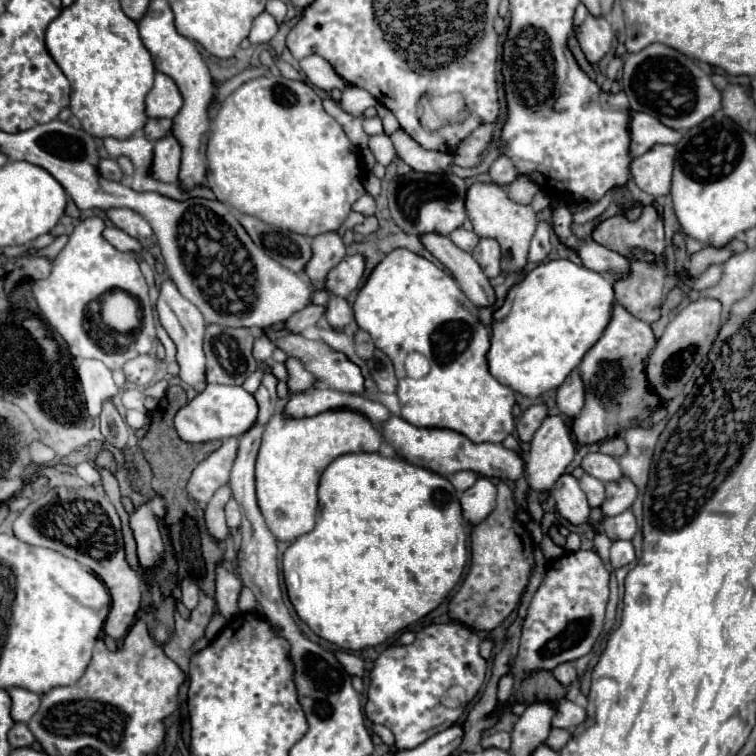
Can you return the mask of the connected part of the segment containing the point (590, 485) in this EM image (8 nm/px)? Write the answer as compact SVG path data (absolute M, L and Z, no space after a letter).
M587 473L581 477L581 489L587 495L591 507L599 507L605 501L605 483Z

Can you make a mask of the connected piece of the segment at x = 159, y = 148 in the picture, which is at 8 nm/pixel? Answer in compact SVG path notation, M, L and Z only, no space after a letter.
M173 135L155 141L151 177L163 183L175 183L181 165L181 147Z

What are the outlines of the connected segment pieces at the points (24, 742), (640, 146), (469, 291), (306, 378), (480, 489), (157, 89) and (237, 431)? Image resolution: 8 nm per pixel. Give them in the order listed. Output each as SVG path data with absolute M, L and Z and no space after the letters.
M15 723L15 725L9 729L7 737L9 737L9 745L11 745L13 749L17 749L17 747L29 747L29 745L35 741L25 723Z
M633 113L631 119L631 155L643 155L657 143L677 145L681 139L681 131L669 131L663 123L657 123L649 113Z
M421 233L419 241L435 259L439 259L451 271L465 295L469 295L469 299L477 307L495 303L495 293L489 285L489 279L471 253L459 249L447 235L441 233Z
M289 355L287 361L285 361L285 367L287 367L287 387L289 387L289 395L295 395L295 393L303 393L303 391L309 391L315 387L315 383L319 381L297 357Z
M479 477L475 485L469 487L459 499L463 507L463 517L473 525L479 523L493 511L495 497L497 497L497 487L491 483L491 479Z
M155 73L155 83L145 97L145 115L149 119L161 119L161 117L173 119L179 113L181 105L183 99L173 79L169 79L163 73Z
M207 385L175 413L175 431L185 443L203 443L213 439L241 437L257 417L257 403L243 387Z

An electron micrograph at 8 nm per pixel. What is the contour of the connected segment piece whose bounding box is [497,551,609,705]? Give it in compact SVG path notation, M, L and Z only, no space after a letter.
M573 551L573 553L565 553L563 557L559 557L547 569L547 575L545 575L541 587L535 591L535 595L531 599L525 623L523 623L523 635L521 635L517 663L513 665L513 675L507 675L499 683L499 693L497 693L499 705L509 701L511 689L513 689L515 681L523 679L523 673L537 671L537 669L553 671L559 663L575 661L575 659L587 655L591 651L591 647L595 645L601 629L603 629L607 599L609 599L609 571L605 569L605 565L601 563L601 559L595 551Z

